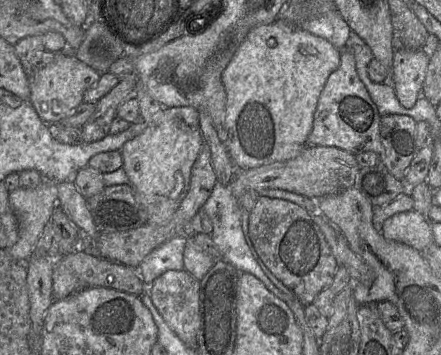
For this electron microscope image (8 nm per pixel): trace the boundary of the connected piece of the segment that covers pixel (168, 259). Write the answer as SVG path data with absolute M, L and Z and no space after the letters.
M179 234L156 247L136 268L145 286L169 270L184 270L183 252L189 237Z

